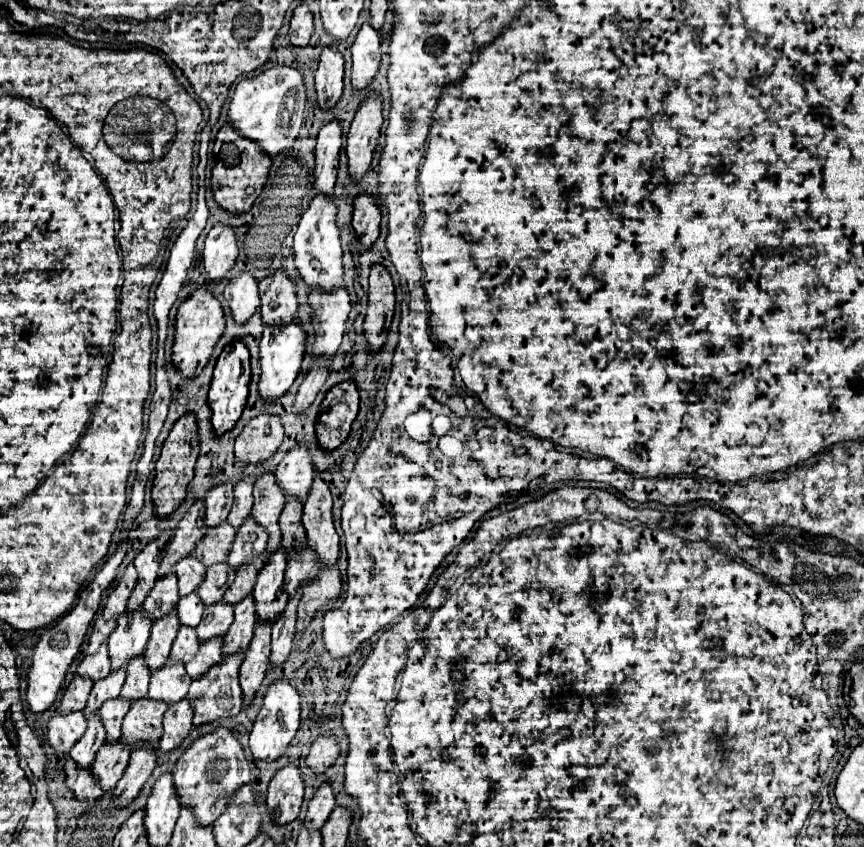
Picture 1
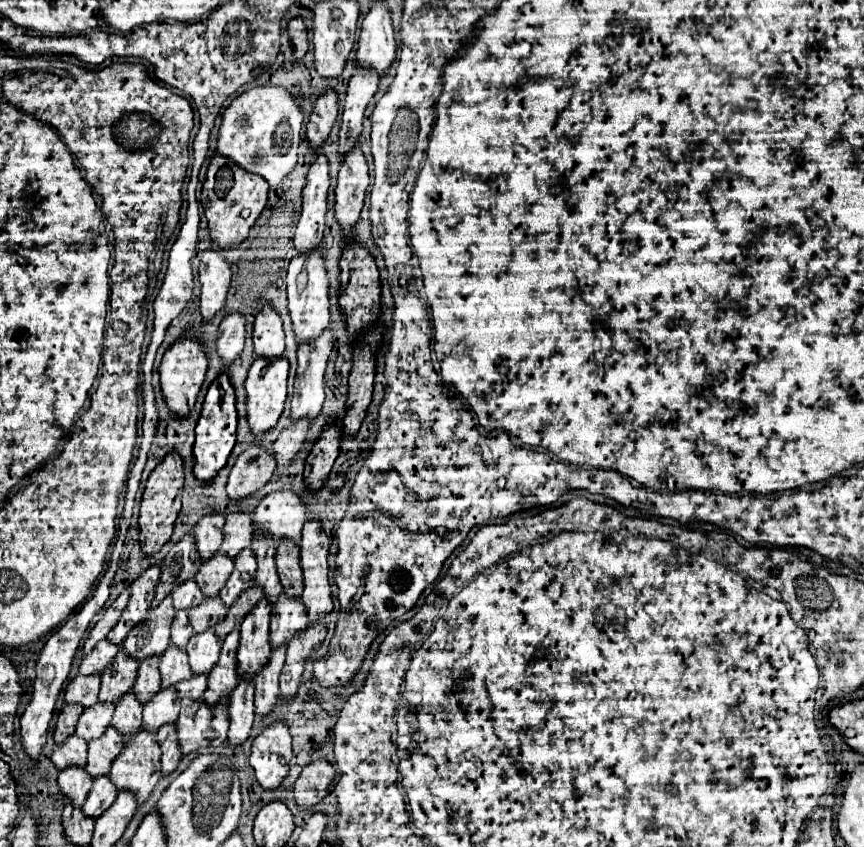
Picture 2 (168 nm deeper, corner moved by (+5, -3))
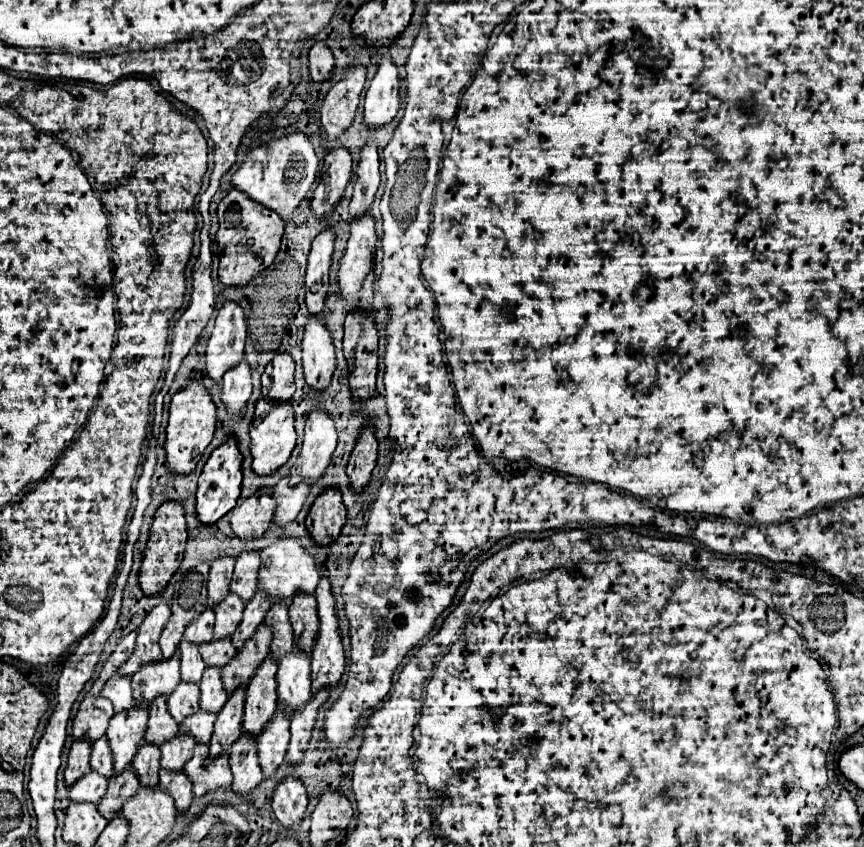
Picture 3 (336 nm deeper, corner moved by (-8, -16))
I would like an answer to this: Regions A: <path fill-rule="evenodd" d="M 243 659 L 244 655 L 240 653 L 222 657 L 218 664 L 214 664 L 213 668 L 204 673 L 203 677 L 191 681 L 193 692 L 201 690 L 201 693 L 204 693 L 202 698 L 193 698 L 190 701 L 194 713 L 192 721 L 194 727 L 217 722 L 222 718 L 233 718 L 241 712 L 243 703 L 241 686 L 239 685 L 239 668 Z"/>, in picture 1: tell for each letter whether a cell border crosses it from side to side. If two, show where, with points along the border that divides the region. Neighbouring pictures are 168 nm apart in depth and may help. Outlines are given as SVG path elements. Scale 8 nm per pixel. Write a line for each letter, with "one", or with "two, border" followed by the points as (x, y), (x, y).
A: one

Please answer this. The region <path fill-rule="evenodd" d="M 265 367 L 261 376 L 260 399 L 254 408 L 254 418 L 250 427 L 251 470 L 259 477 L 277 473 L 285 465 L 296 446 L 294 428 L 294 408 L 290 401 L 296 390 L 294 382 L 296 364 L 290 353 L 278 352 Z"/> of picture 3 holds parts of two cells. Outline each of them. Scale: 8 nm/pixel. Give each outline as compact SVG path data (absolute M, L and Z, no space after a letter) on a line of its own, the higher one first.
M278 352L261 376L260 399L271 403L290 403L296 390L296 364L290 353Z
M258 399L250 427L251 470L255 475L259 477L274 475L289 460L296 446L294 423L294 408L291 403L271 403L271 400Z

